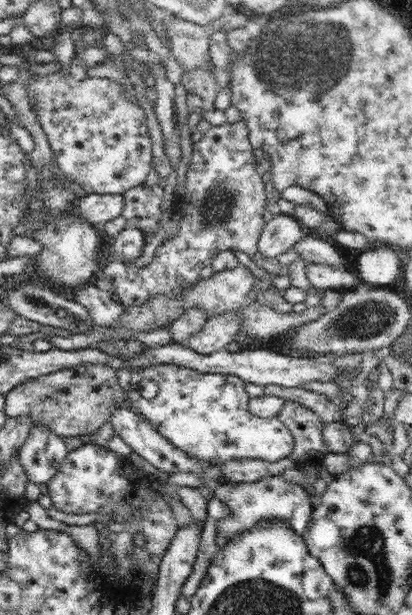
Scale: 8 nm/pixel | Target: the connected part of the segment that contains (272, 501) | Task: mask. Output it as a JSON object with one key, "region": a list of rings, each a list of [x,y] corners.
{"region":[[[280,475],[267,476],[262,480],[253,483],[244,483],[237,487],[228,487],[226,484],[222,484],[222,488],[219,490],[217,496],[220,497],[220,500],[225,501],[231,509],[230,516],[223,520],[222,523],[218,522],[217,525],[219,532],[225,532],[229,538],[237,531],[249,528],[248,526],[252,522],[256,522],[262,516],[281,516],[288,521],[288,524],[292,528],[296,529],[296,532],[303,535],[307,531],[310,514],[313,510],[312,505],[310,505],[310,499],[304,493],[302,485],[286,481]]]}

